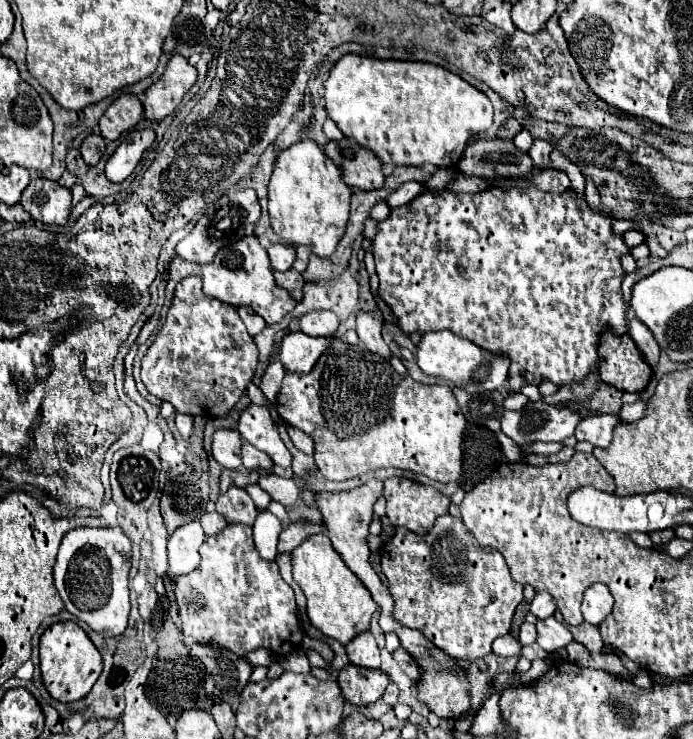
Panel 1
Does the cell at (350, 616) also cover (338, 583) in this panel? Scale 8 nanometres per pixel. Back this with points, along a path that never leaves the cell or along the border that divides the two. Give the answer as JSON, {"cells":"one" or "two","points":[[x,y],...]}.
{"cells":"one","points":[[346,600]]}

